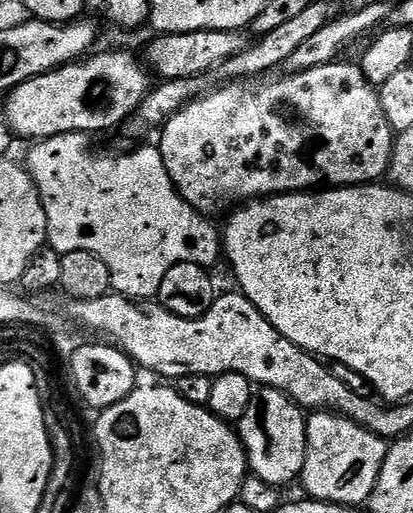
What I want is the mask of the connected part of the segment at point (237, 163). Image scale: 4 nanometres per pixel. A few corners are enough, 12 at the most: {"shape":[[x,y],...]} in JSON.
{"shape":[[336,60],[228,82],[157,139],[200,214],[378,183],[395,134]]}

